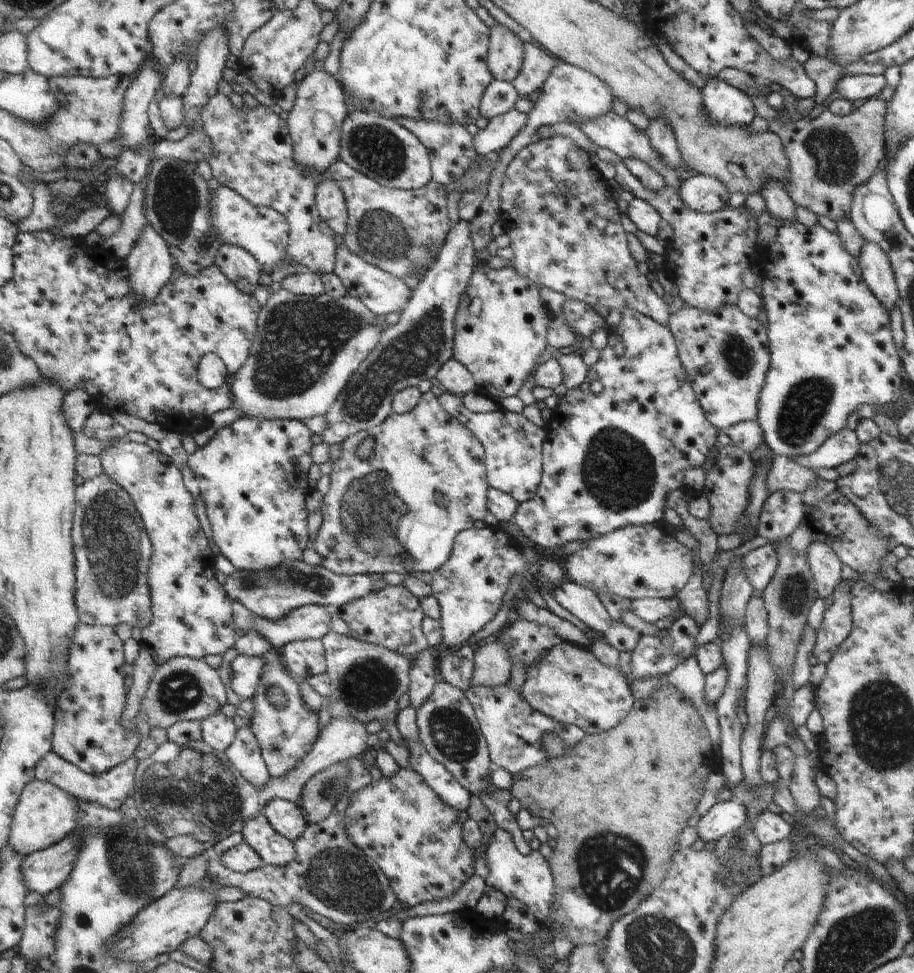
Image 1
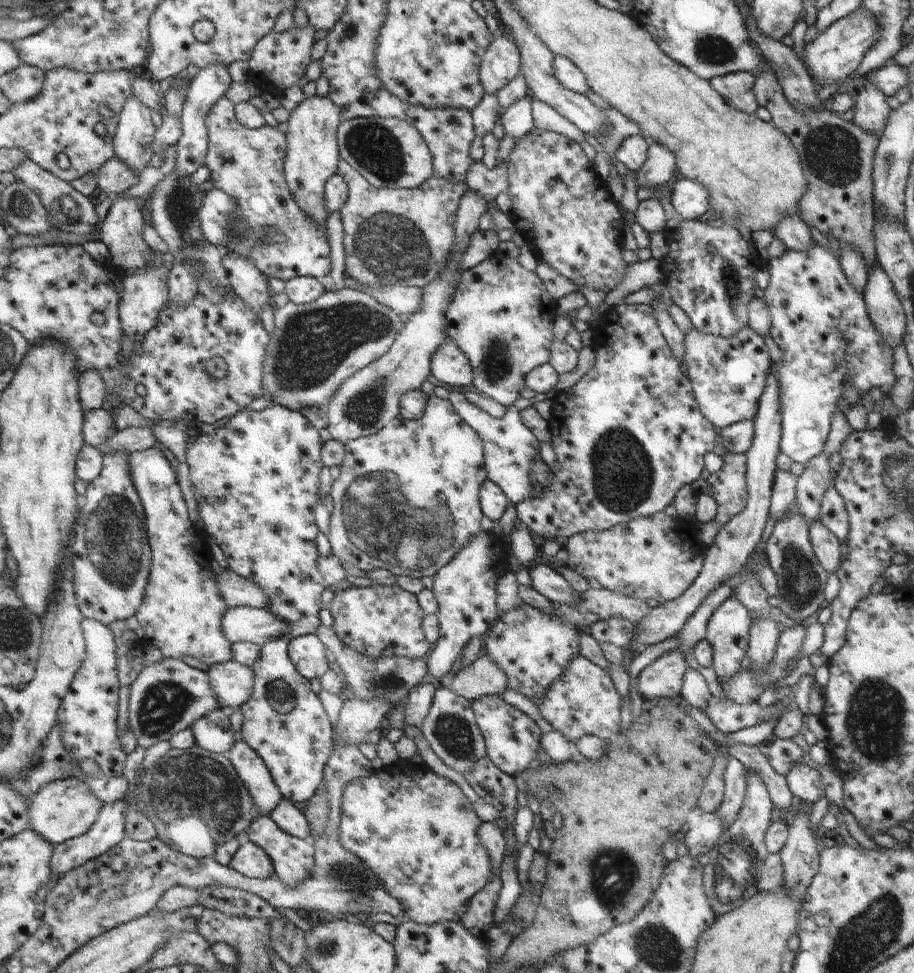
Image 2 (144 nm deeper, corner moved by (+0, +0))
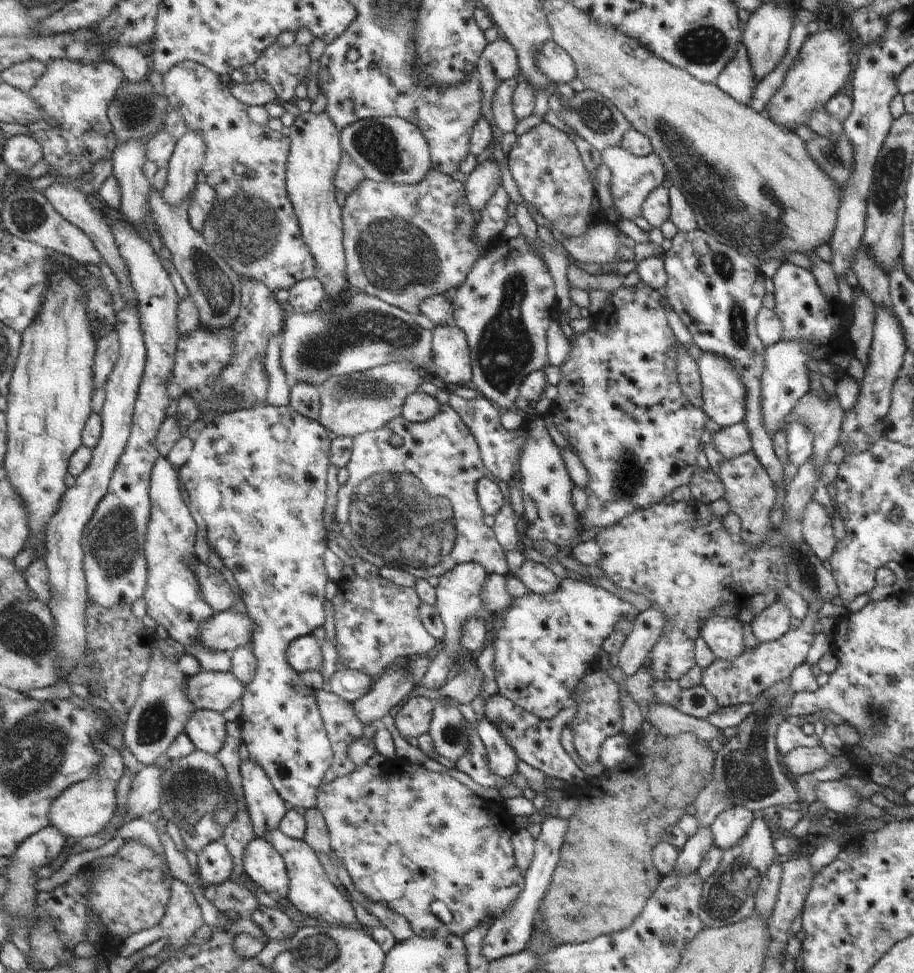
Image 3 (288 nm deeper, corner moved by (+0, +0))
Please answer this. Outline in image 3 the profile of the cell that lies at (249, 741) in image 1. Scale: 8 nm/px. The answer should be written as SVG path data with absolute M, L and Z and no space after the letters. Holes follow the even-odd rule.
M251 756L241 760L239 772L243 778L245 806L249 810L255 834L261 838L267 830L279 828L281 820L285 820L285 814L289 812L289 804L285 804L269 780L269 774Z

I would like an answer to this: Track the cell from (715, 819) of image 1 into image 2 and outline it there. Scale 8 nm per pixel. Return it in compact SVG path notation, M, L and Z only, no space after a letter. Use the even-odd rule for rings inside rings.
M717 812L715 814L701 814L699 824L695 828L691 828L687 834L683 834L685 838L681 842L687 846L689 856L695 858L703 852L709 852L723 830L725 830L725 822Z

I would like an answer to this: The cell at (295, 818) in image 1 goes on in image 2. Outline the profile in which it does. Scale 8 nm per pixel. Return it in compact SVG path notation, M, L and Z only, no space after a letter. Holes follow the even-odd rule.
M287 798L281 800L281 804L277 804L277 808L269 814L285 832L289 832L291 836L295 838L301 838L301 840L307 840L309 844L315 842L315 836L313 836L313 830L311 830L311 824L309 824L309 818L305 816L303 808Z

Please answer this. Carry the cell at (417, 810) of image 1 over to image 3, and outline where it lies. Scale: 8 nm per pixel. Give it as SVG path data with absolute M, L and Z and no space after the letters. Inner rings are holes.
M397 760L385 762L379 768L363 766L361 770L353 772L353 776L349 776L349 778L345 776L345 778L339 778L331 784L323 784L321 786L321 796L317 800L317 808L323 812L323 816L329 824L333 852L339 856L345 870L349 872L357 894L373 896L377 902L393 906L399 914L403 914L407 918L413 932L417 932L421 936L443 938L443 936L449 936L449 934L457 934L457 936L465 938L465 934L471 928L475 928L483 922L495 922L497 916L501 916L501 912L505 912L509 908L509 904L513 904L521 896L521 890L525 888L525 876L517 870L517 862L513 858L513 836L517 836L517 828L513 826L513 816L503 814L503 808L501 808L501 814L499 814L499 810L493 810L493 802L485 802L483 798L475 796L467 786L463 786L461 782L451 778L449 774L437 774L433 770L427 770L427 768L415 766L415 764L411 764L411 772L407 772L407 768L401 766ZM435 900L441 900L449 908L449 912L453 914L453 922L445 924L443 920L439 920L439 916L435 916L431 912L431 902L435 902Z

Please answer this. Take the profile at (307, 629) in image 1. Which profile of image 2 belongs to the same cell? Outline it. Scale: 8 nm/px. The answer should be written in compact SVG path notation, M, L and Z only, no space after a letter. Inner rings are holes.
M233 608L225 614L223 630L233 644L251 642L265 646L289 634L289 620L277 618L271 610Z

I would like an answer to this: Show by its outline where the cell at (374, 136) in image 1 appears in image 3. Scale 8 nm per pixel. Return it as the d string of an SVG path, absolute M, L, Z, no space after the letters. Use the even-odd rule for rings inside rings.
M403 118L357 120L341 130L341 146L351 164L357 164L365 174L365 180L373 180L377 184L393 182L399 186L415 186L435 170L431 148L423 132Z

